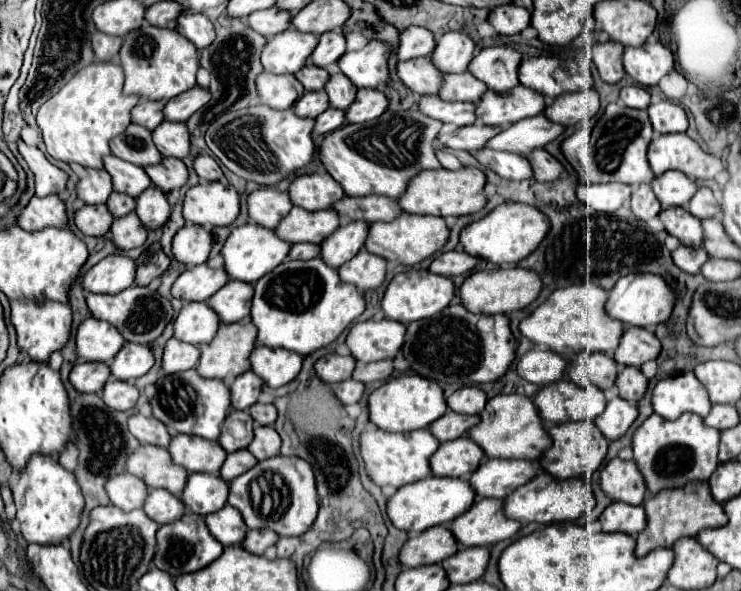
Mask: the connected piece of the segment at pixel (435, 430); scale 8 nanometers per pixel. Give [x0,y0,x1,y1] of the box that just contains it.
[428,410,480,442]

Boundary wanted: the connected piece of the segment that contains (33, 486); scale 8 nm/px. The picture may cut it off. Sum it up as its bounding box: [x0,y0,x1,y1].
[10,456,84,546]

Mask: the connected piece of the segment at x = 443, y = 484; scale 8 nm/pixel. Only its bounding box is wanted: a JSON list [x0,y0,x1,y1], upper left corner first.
[388,476,474,532]

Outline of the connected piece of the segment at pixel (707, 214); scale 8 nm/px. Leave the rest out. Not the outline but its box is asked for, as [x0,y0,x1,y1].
[686,188,722,220]

